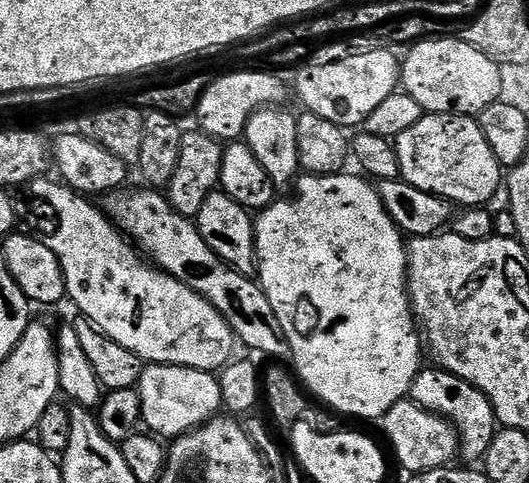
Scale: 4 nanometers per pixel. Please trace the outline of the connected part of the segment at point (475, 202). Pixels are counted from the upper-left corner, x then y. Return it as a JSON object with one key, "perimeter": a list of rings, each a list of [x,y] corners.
{"perimeter":[[[422,115],[411,130],[405,130],[395,137],[395,147],[401,179],[406,184],[441,196],[454,205],[485,206],[500,188],[502,191],[503,165],[497,160],[474,117]]]}

